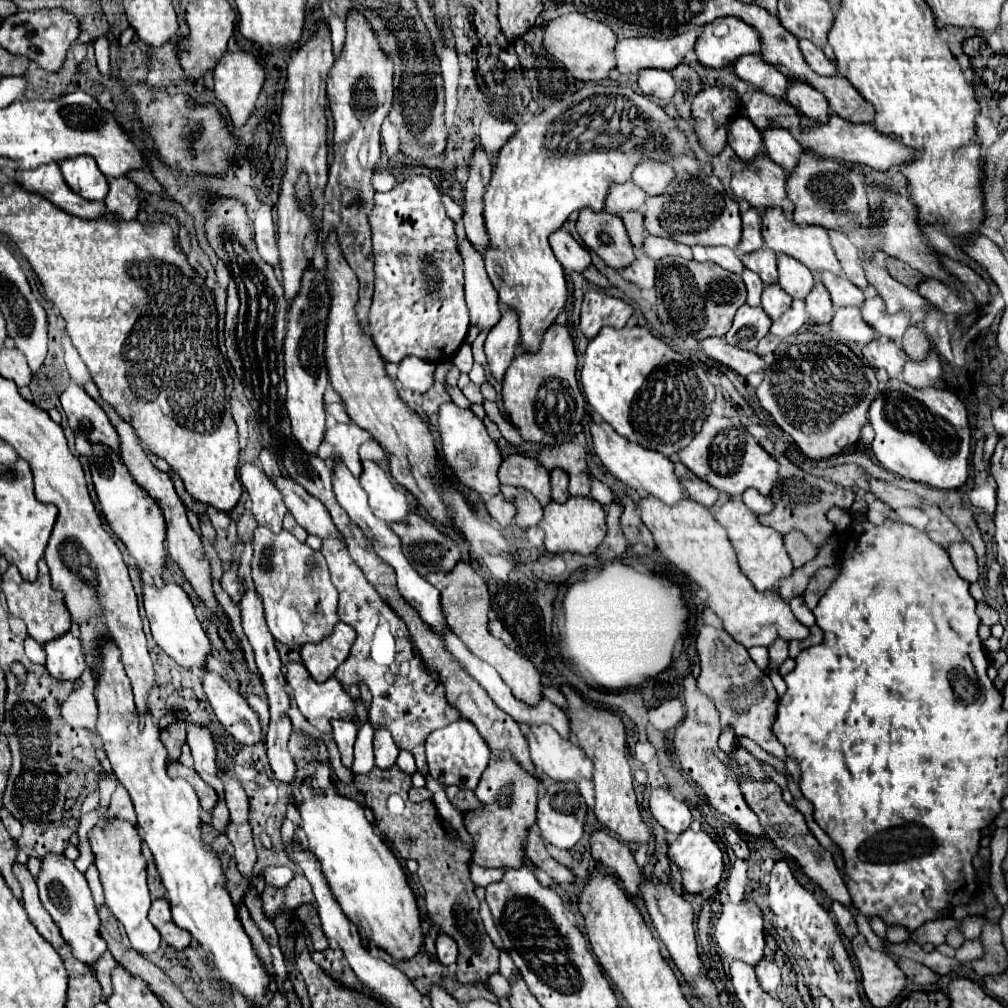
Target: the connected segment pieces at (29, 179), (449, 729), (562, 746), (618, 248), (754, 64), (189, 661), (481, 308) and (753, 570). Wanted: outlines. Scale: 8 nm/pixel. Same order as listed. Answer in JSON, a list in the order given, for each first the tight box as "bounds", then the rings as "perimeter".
[{"bounds":[14,164,106,218],"perimeter":[[[42,164],[34,170],[16,170],[14,180],[28,192],[40,194],[54,206],[78,218],[98,218],[106,214],[104,202],[86,202],[80,194],[74,194],[58,168],[58,164]]]},{"bounds":[426,720,490,790],"perimeter":[[[456,720],[440,730],[434,730],[426,738],[426,756],[428,756],[428,766],[430,774],[440,780],[446,786],[462,786],[466,790],[474,790],[482,772],[488,766],[490,760],[490,750],[482,736],[478,734],[476,726],[470,720]]]},{"bounds":[526,724,592,784],"perimeter":[[[542,724],[530,728],[526,738],[534,766],[550,780],[572,784],[580,784],[580,780],[592,780],[592,760],[578,746],[560,738],[552,726]]]},{"bounds":[576,208,634,268],"perimeter":[[[584,208],[576,222],[576,230],[584,244],[594,250],[610,268],[626,268],[634,262],[634,246],[626,234],[620,216],[608,212],[594,212]]]},{"bounds":[734,54,790,98],"perimeter":[[[748,54],[738,58],[734,62],[734,72],[756,90],[770,94],[774,98],[784,98],[786,90],[790,88],[790,78],[786,78],[782,72],[778,72],[774,66],[762,60],[758,54]]]},{"bounds":[142,582,210,668],"perimeter":[[[142,582],[142,594],[144,594],[146,616],[148,616],[150,630],[152,630],[156,644],[170,658],[174,658],[180,666],[186,666],[186,668],[204,666],[206,654],[210,652],[210,640],[208,640],[204,628],[200,626],[200,622],[194,614],[192,602],[190,602],[188,594],[182,590],[182,586],[178,586],[174,582],[164,582],[164,584]]]},{"bounds":[458,240,502,332],"perimeter":[[[458,240],[458,250],[464,258],[466,304],[470,310],[470,324],[478,326],[480,332],[490,332],[498,324],[502,310],[498,294],[484,270],[484,256],[468,240]]]},{"bounds":[714,500,792,592],"perimeter":[[[728,500],[720,512],[716,512],[714,516],[722,528],[728,532],[728,538],[736,550],[738,556],[738,564],[740,570],[748,576],[748,580],[754,584],[756,590],[766,592],[776,588],[776,584],[784,578],[788,578],[792,574],[792,562],[784,550],[784,542],[782,542],[782,534],[776,530],[770,530],[766,526],[762,526],[756,518],[754,512],[750,512],[742,500]]]}]

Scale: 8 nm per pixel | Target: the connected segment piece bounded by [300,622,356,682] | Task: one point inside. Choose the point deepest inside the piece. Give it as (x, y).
(322, 659)

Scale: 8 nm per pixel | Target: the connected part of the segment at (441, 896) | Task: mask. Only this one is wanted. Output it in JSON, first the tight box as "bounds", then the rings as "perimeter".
{"bounds":[354,764,498,982],"perimeter":[[[396,764],[388,770],[374,766],[368,774],[356,774],[354,784],[364,792],[366,806],[376,814],[376,830],[384,834],[404,860],[414,858],[418,862],[418,878],[426,890],[426,912],[428,918],[448,934],[460,946],[456,976],[460,982],[486,982],[488,974],[498,972],[498,948],[486,934],[482,920],[478,916],[478,898],[474,894],[474,884],[468,872],[468,860],[472,850],[460,839],[453,845],[446,844],[446,832],[442,828],[442,818],[434,808],[432,800],[414,804],[408,800],[408,788],[412,786],[412,776],[402,772]]]}

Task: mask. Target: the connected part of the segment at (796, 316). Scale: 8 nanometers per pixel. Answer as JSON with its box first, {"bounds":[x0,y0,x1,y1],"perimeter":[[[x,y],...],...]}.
{"bounds":[770,300,806,338],"perimeter":[[[794,300],[792,306],[784,312],[784,316],[770,326],[770,332],[778,338],[786,338],[790,334],[796,334],[804,322],[806,322],[804,300]]]}

